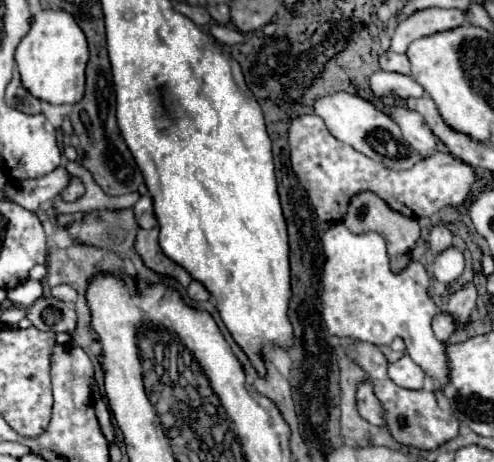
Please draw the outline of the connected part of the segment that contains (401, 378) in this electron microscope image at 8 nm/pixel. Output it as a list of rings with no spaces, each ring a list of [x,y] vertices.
[[[403,356],[395,364],[389,364],[389,376],[397,386],[407,390],[421,390],[425,380],[425,372],[409,356]]]

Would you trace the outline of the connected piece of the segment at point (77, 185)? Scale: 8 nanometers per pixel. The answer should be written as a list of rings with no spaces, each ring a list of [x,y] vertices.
[[[71,178],[71,184],[61,192],[61,198],[65,200],[65,202],[75,202],[77,198],[81,198],[85,194],[85,186],[81,184],[81,180],[79,178]]]

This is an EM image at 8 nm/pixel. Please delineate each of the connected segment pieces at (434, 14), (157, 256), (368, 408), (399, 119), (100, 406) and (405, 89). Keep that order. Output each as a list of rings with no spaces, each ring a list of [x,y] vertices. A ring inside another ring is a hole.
[[[427,8],[423,12],[415,12],[407,20],[397,24],[395,34],[391,38],[391,50],[397,54],[405,54],[413,40],[463,26],[463,22],[465,22],[465,14],[459,10]]]
[[[159,228],[139,230],[137,238],[135,238],[135,252],[141,256],[141,260],[147,268],[151,268],[157,274],[175,278],[183,288],[187,288],[191,282],[191,276],[161,252],[157,234],[159,234]]]
[[[361,384],[357,392],[357,404],[359,404],[359,414],[371,422],[371,424],[383,424],[385,422],[385,412],[381,402],[377,400],[373,386],[371,384]]]
[[[401,106],[385,108],[385,112],[401,126],[403,138],[413,146],[415,152],[419,152],[419,156],[429,158],[433,152],[437,152],[437,140],[433,132],[427,128],[423,116]]]
[[[97,400],[93,406],[95,406],[95,414],[97,414],[97,420],[99,420],[99,426],[101,426],[103,436],[105,436],[109,442],[113,442],[113,426],[111,426],[111,416],[109,416],[109,410],[107,410],[105,402],[103,402],[103,400]]]
[[[375,72],[369,82],[375,96],[397,96],[397,98],[411,98],[411,96],[423,96],[423,88],[415,84],[411,76],[395,74],[395,72]]]

